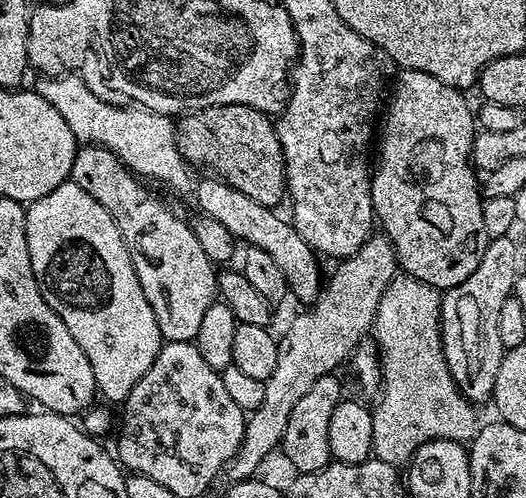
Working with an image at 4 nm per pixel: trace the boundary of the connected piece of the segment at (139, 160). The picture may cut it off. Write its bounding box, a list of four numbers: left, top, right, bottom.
[35,74,191,193]

